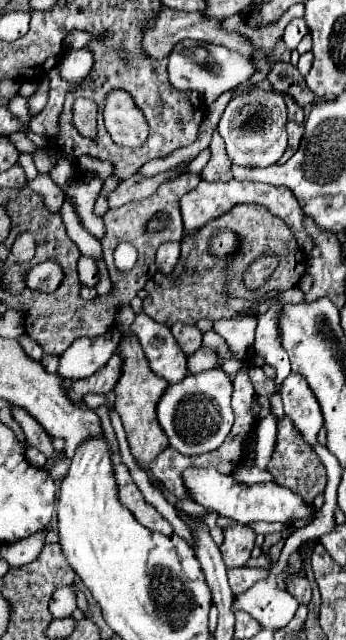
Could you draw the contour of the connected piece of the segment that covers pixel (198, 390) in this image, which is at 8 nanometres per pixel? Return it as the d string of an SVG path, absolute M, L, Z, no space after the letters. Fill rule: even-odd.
M223 371L185 375L179 383L169 385L157 403L157 421L165 431L169 445L183 455L201 455L217 449L233 427L231 393L233 381Z

